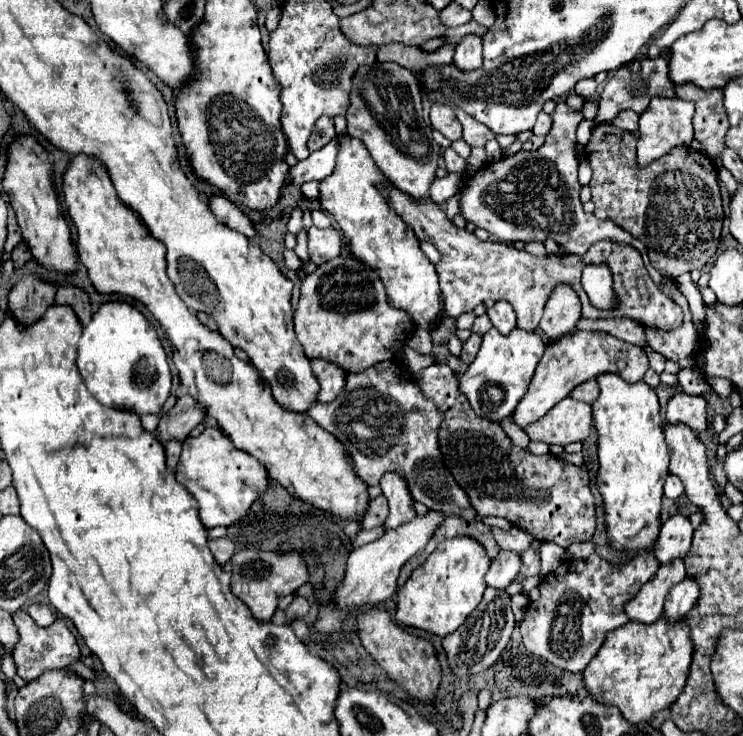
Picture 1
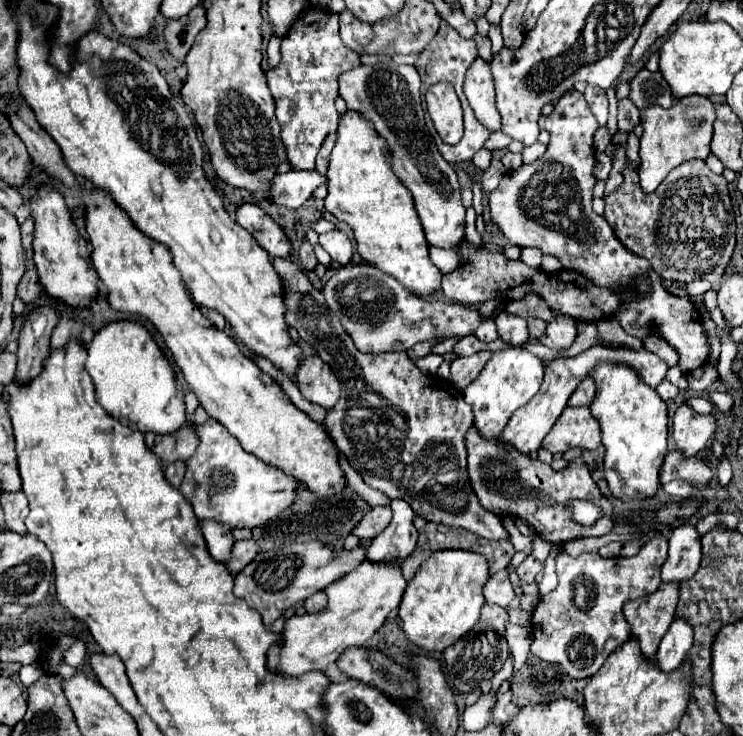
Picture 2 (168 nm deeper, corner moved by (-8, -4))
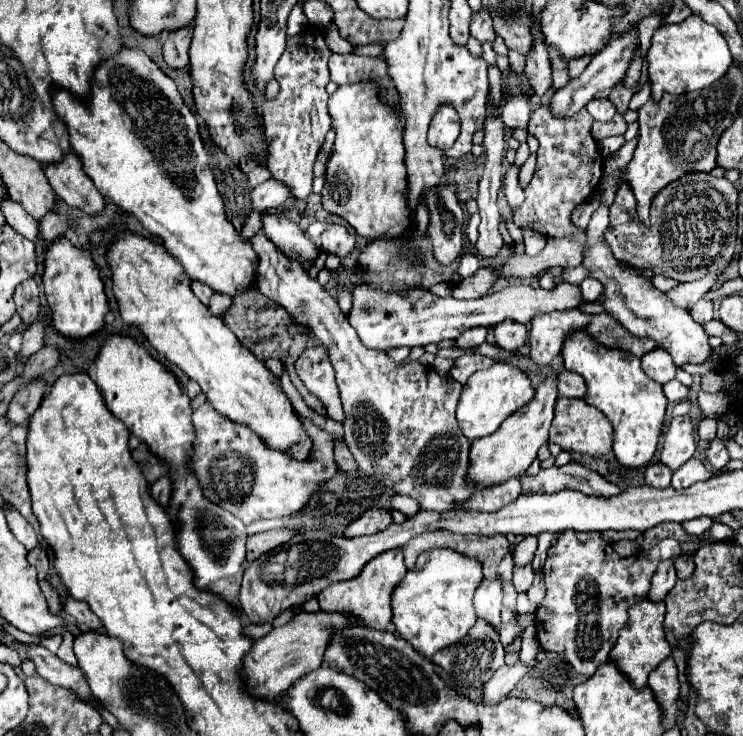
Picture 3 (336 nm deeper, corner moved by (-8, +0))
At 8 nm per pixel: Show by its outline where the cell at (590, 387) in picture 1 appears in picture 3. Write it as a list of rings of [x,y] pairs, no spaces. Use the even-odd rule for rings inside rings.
[[[562,370],[558,374],[558,394],[566,396],[566,398],[584,398],[586,384],[578,374]]]

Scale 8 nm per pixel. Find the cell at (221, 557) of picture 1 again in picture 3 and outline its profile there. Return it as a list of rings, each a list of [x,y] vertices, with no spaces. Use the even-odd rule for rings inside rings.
[[[276,528],[276,530],[268,530],[268,532],[260,532],[260,534],[248,536],[246,560],[254,562],[262,554],[286,544],[292,536],[296,536],[296,530],[288,530],[288,528]]]

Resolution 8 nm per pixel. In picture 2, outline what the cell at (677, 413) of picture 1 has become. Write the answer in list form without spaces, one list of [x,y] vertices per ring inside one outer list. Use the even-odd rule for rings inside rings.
[[[680,404],[672,418],[672,436],[676,448],[684,456],[694,456],[712,444],[716,432],[716,418],[712,414],[696,414],[688,404]]]

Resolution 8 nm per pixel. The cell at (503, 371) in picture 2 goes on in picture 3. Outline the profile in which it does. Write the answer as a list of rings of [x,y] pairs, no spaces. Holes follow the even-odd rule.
[[[496,362],[490,368],[476,372],[476,376],[472,376],[468,384],[464,384],[464,390],[458,400],[458,408],[456,408],[456,420],[458,420],[462,434],[468,440],[484,438],[496,432],[498,426],[510,414],[526,406],[532,398],[534,398],[534,388],[530,384],[530,378],[520,368],[514,368],[506,362]]]

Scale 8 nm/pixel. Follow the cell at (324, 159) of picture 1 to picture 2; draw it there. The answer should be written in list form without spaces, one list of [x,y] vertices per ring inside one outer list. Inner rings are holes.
[[[290,170],[286,174],[276,176],[270,190],[270,200],[280,206],[300,208],[322,184],[328,184],[328,176],[320,176],[320,172],[316,170]]]

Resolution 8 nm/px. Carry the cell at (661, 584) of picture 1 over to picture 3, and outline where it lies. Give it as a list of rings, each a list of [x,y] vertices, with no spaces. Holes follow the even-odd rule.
[[[640,600],[638,604],[634,604],[628,614],[630,620],[628,624],[620,630],[620,636],[610,652],[610,660],[618,666],[620,672],[624,672],[624,676],[632,682],[634,688],[646,688],[648,686],[648,674],[664,660],[672,654],[672,648],[664,636],[664,602],[650,602],[650,600]]]

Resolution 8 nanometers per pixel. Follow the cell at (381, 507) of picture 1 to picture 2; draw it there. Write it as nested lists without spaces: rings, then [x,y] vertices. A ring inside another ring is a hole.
[[[374,506],[364,518],[358,522],[358,526],[352,530],[358,538],[376,538],[380,530],[384,530],[392,520],[390,506]]]

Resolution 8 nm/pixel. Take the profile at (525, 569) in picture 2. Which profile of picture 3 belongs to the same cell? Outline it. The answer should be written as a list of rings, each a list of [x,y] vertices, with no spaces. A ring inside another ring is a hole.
[[[524,566],[524,568],[514,568],[514,588],[518,594],[526,592],[530,586],[532,586],[532,578],[534,578],[534,572],[530,566]]]

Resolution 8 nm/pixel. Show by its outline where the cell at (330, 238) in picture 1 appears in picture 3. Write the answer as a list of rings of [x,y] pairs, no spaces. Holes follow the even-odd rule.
[[[328,224],[320,236],[320,246],[330,254],[346,258],[356,246],[356,236],[342,224]]]

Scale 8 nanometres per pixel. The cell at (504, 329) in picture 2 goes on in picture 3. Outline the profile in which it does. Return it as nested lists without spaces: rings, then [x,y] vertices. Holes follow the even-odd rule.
[[[504,320],[504,322],[496,324],[494,332],[496,332],[496,342],[504,350],[512,350],[512,352],[516,352],[518,348],[524,346],[526,334],[528,334],[526,326],[520,322],[514,322],[514,320]]]

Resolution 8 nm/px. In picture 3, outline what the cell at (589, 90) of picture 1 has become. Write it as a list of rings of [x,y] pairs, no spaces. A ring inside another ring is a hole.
[[[594,98],[592,102],[588,102],[586,110],[594,120],[600,120],[600,122],[608,122],[616,116],[616,108],[608,98]]]

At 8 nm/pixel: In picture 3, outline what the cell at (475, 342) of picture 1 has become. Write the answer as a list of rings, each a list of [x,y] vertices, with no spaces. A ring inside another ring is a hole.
[[[464,354],[460,358],[456,358],[452,370],[450,370],[450,376],[454,380],[458,380],[460,384],[466,384],[466,380],[476,372],[476,370],[482,370],[482,368],[488,368],[492,366],[494,360],[488,358],[488,356],[482,356],[482,354]]]

